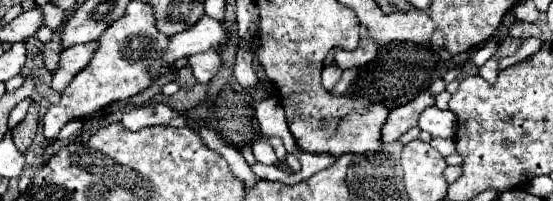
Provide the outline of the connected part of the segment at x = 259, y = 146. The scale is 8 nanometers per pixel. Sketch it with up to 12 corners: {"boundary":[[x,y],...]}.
{"boundary":[[266,140],[252,146],[256,160],[278,164],[272,146]]}

